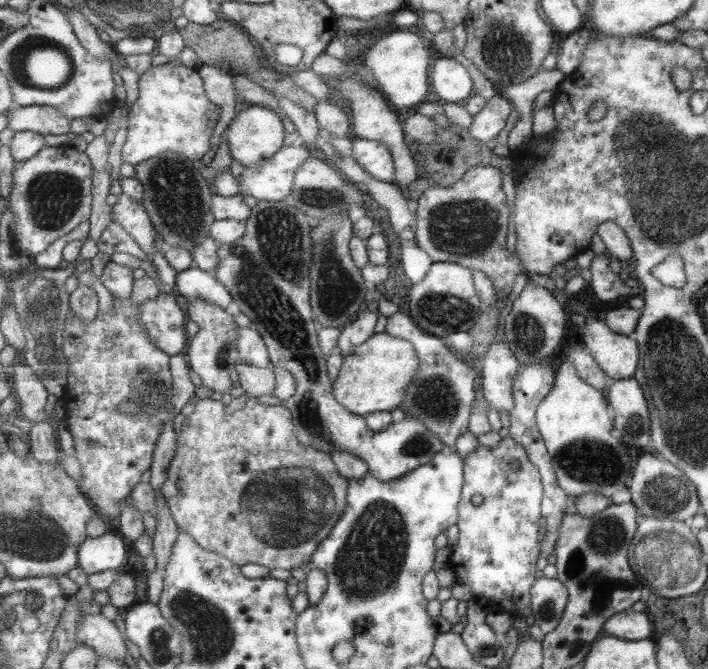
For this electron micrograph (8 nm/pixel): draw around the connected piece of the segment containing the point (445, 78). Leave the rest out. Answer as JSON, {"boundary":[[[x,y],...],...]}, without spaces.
{"boundary":[[[442,56],[434,62],[432,86],[443,104],[461,104],[474,94],[468,69],[452,57]]]}

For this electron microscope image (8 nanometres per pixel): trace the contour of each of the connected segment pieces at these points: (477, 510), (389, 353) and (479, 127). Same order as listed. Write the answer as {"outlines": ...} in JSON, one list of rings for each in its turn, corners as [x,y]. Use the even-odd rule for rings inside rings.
{"outlines":[[[[505,437],[501,439],[501,442],[495,448],[488,448],[486,446],[479,445],[474,452],[467,455],[467,458],[463,458],[463,470],[464,470],[464,483],[460,502],[458,503],[458,521],[457,526],[459,529],[458,544],[454,547],[454,551],[449,556],[449,568],[454,572],[456,582],[460,585],[466,585],[473,593],[473,597],[477,599],[485,598],[486,601],[500,606],[502,611],[506,611],[516,616],[520,622],[523,610],[531,605],[531,589],[536,583],[536,561],[540,554],[540,546],[542,546],[543,539],[543,519],[541,517],[541,500],[543,499],[543,485],[541,482],[541,475],[539,469],[534,467],[534,464],[528,459],[528,454],[524,449],[524,446],[517,444],[512,437]],[[512,460],[517,460],[520,463],[520,470],[514,470],[509,467],[509,463]],[[480,495],[483,498],[483,502],[480,506],[472,503],[472,497]]],[[[375,332],[366,342],[343,359],[340,373],[334,381],[334,394],[346,410],[365,417],[370,413],[400,408],[406,387],[420,369],[420,360],[412,342],[396,338],[388,332]]],[[[502,95],[489,98],[485,108],[473,116],[470,125],[470,134],[476,140],[486,145],[488,140],[494,140],[499,132],[506,126],[507,119],[513,111],[513,105]]]]}

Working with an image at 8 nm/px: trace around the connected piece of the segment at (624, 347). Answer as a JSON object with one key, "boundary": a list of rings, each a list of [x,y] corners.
{"boundary":[[[591,316],[584,324],[584,336],[586,348],[611,381],[634,376],[640,353],[633,336],[615,333],[606,321]]]}

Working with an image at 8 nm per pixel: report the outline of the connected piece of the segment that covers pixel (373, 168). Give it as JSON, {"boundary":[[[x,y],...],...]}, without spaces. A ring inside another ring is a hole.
{"boundary":[[[353,137],[353,152],[356,162],[366,170],[372,178],[382,182],[394,183],[396,172],[394,158],[388,144],[368,139]]]}

